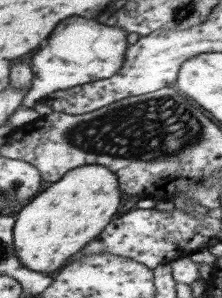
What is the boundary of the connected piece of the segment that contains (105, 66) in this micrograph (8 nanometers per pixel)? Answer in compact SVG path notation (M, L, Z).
M81 17L63 19L47 37L47 43L31 57L32 78L21 106L33 108L44 95L60 89L80 86L98 79L111 77L121 67L128 33L118 27L99 25Z

